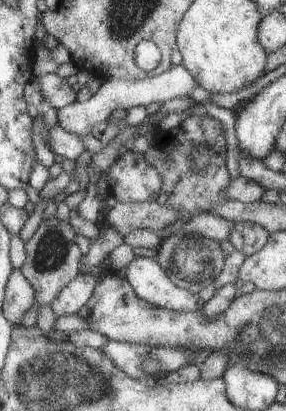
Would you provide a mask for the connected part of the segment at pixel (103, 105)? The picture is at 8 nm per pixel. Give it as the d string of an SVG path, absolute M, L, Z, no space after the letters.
M175 65L173 68L166 70L163 74L150 76L144 79L125 80L120 78L112 78L105 81L99 94L96 94L87 102L76 102L62 108L58 111L58 125L65 128L67 132L78 134L79 136L87 136L93 134L97 124L107 122L107 118L119 109L130 109L133 106L147 106L151 102L165 102L172 98L183 98L183 96L191 95L192 90L199 86L199 82L195 82L195 78L185 66Z

